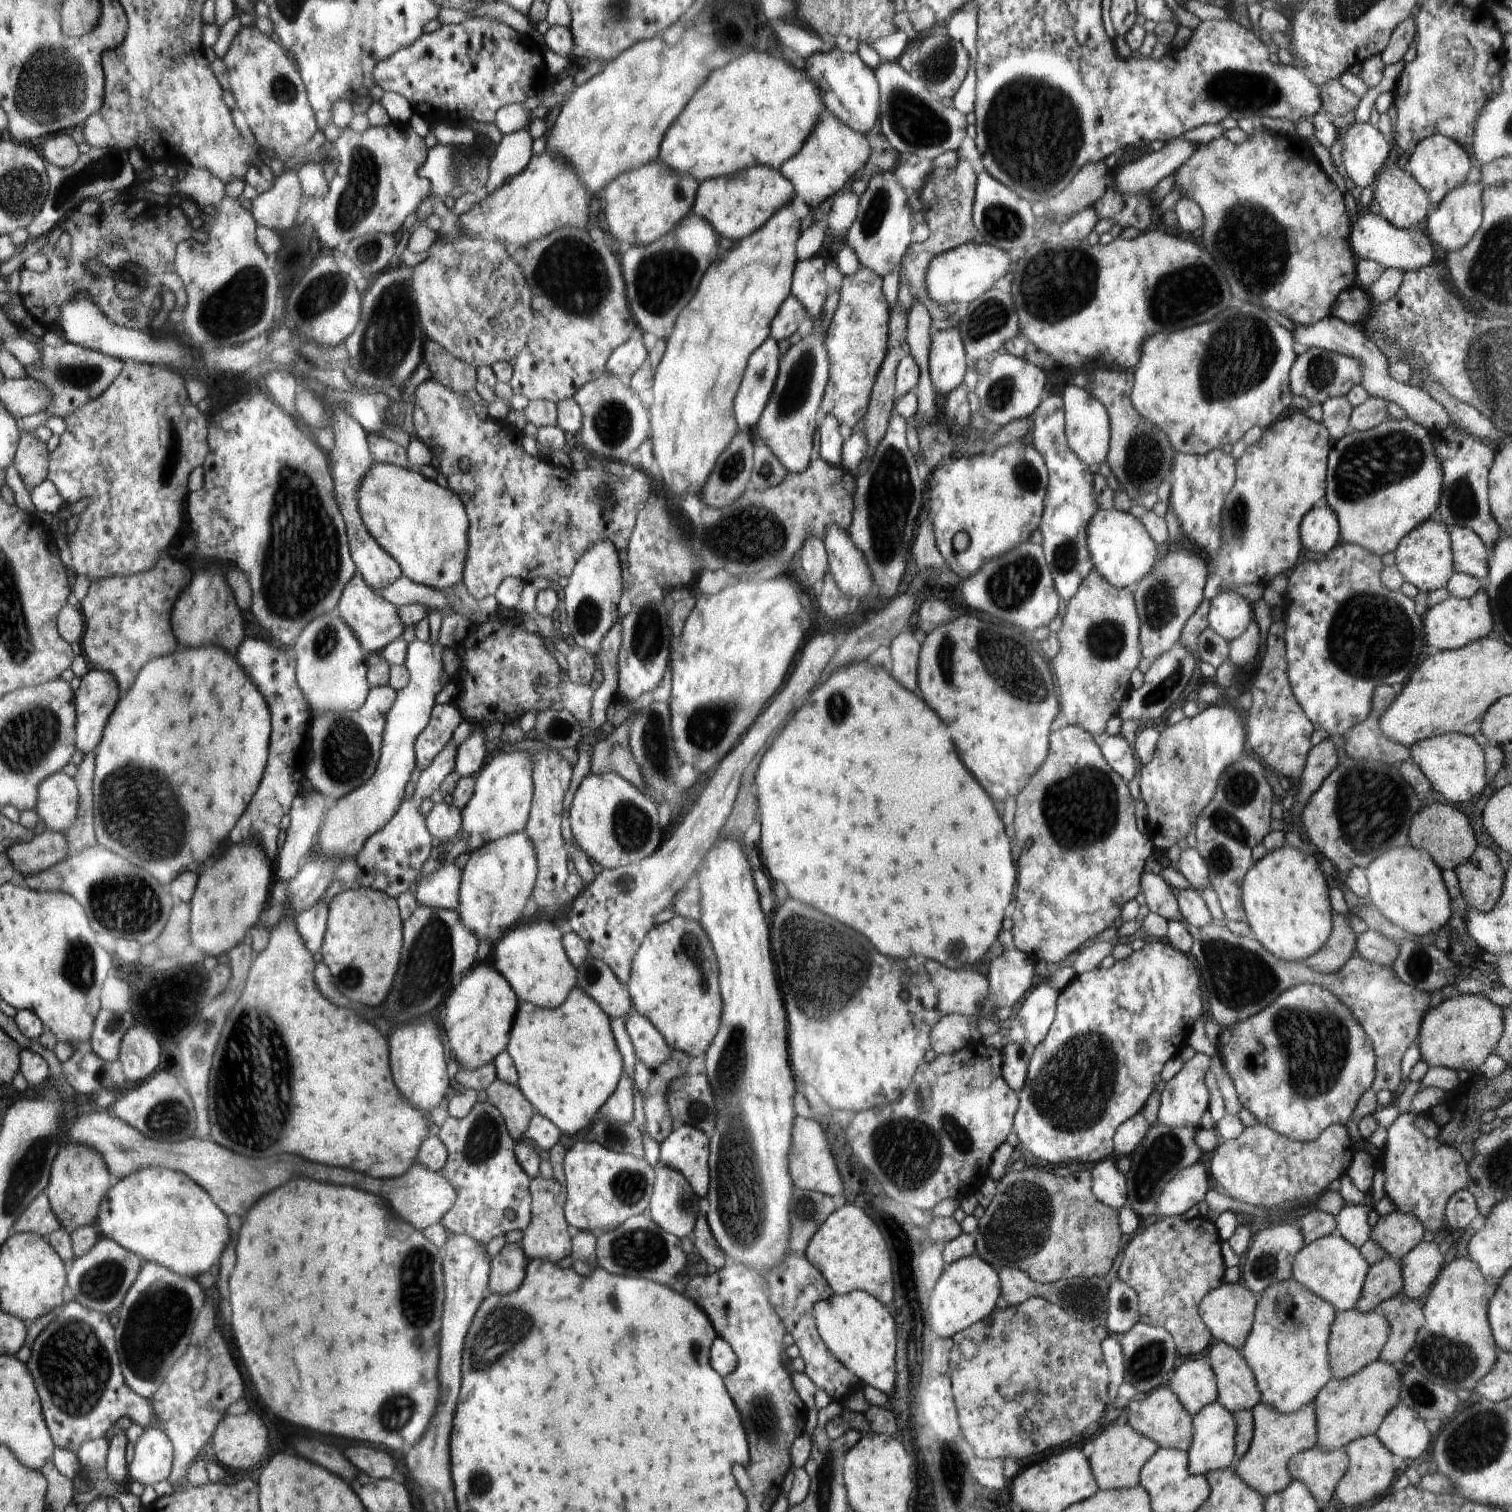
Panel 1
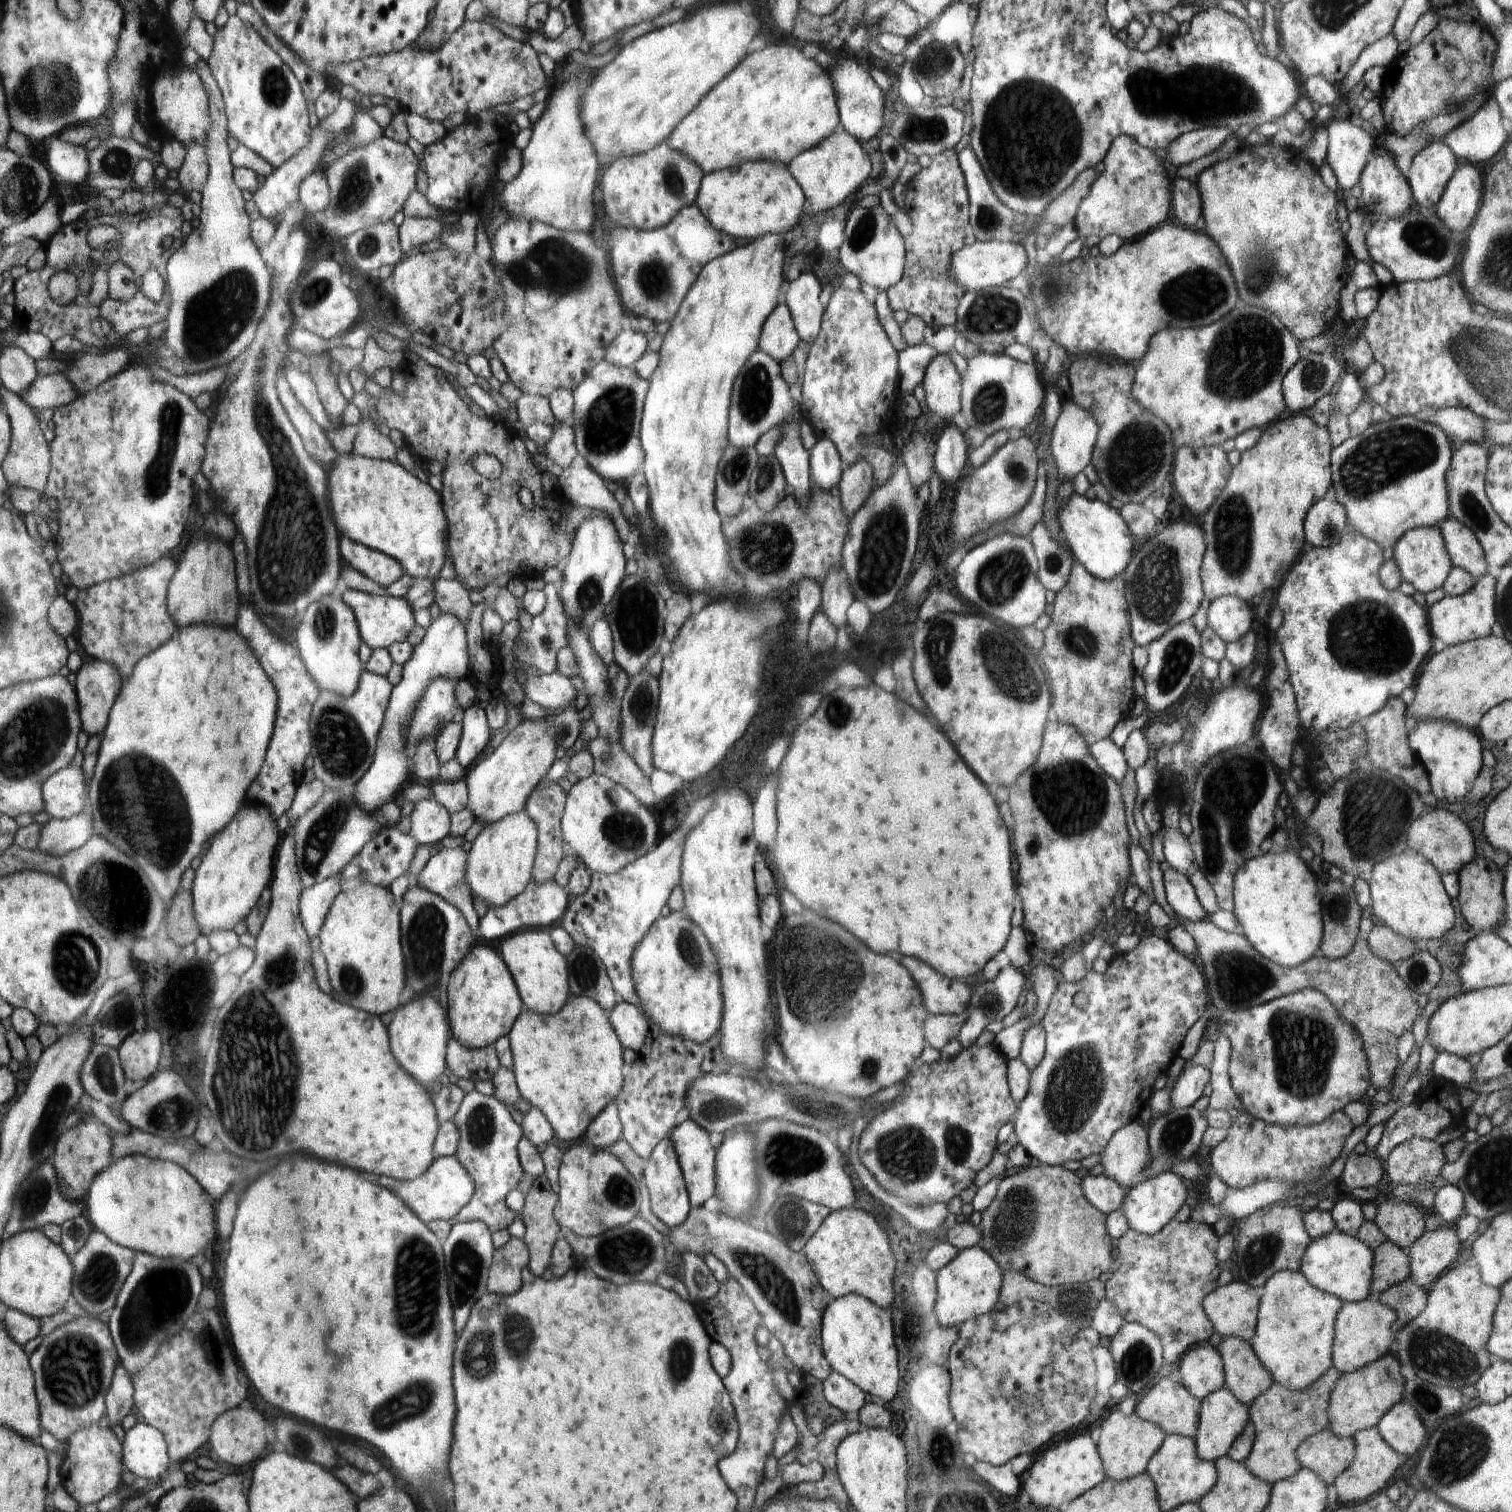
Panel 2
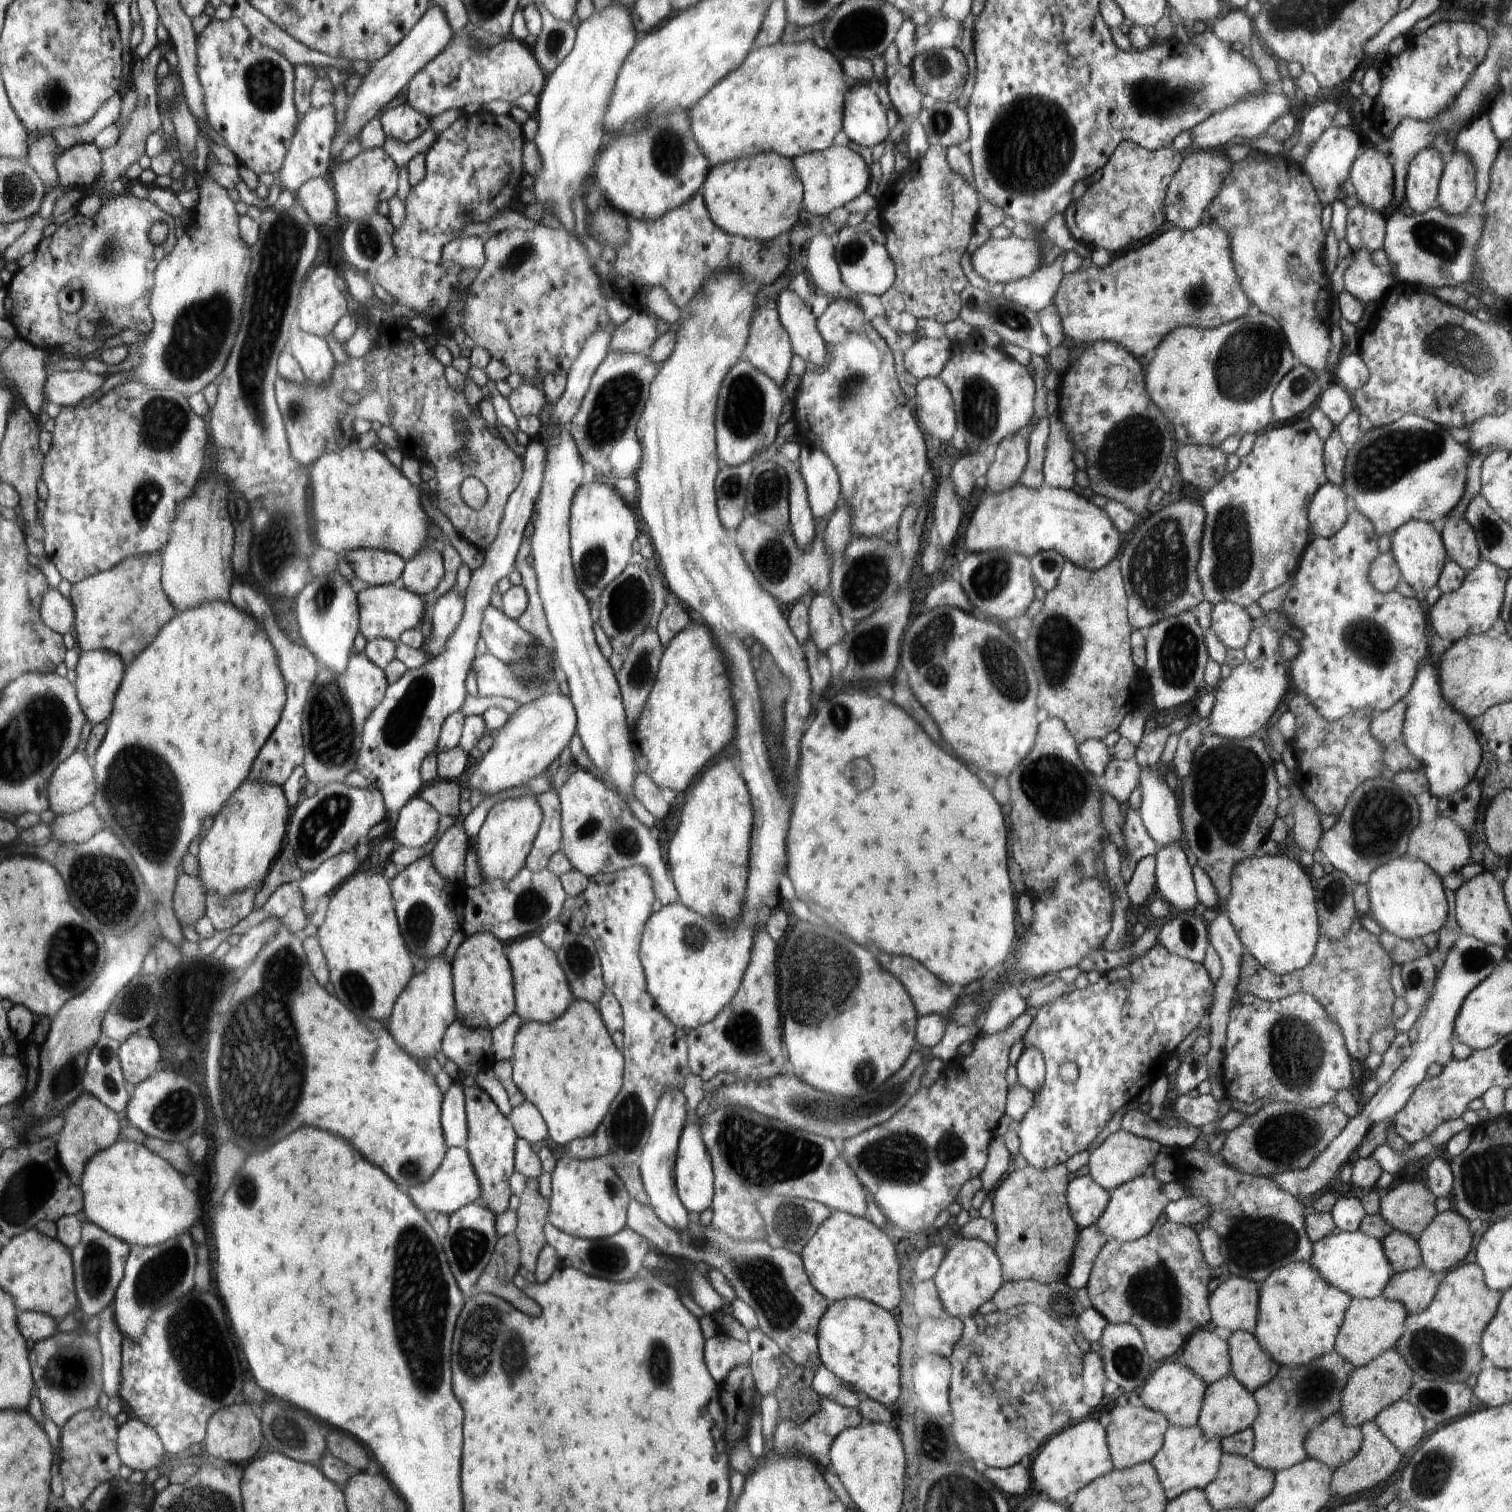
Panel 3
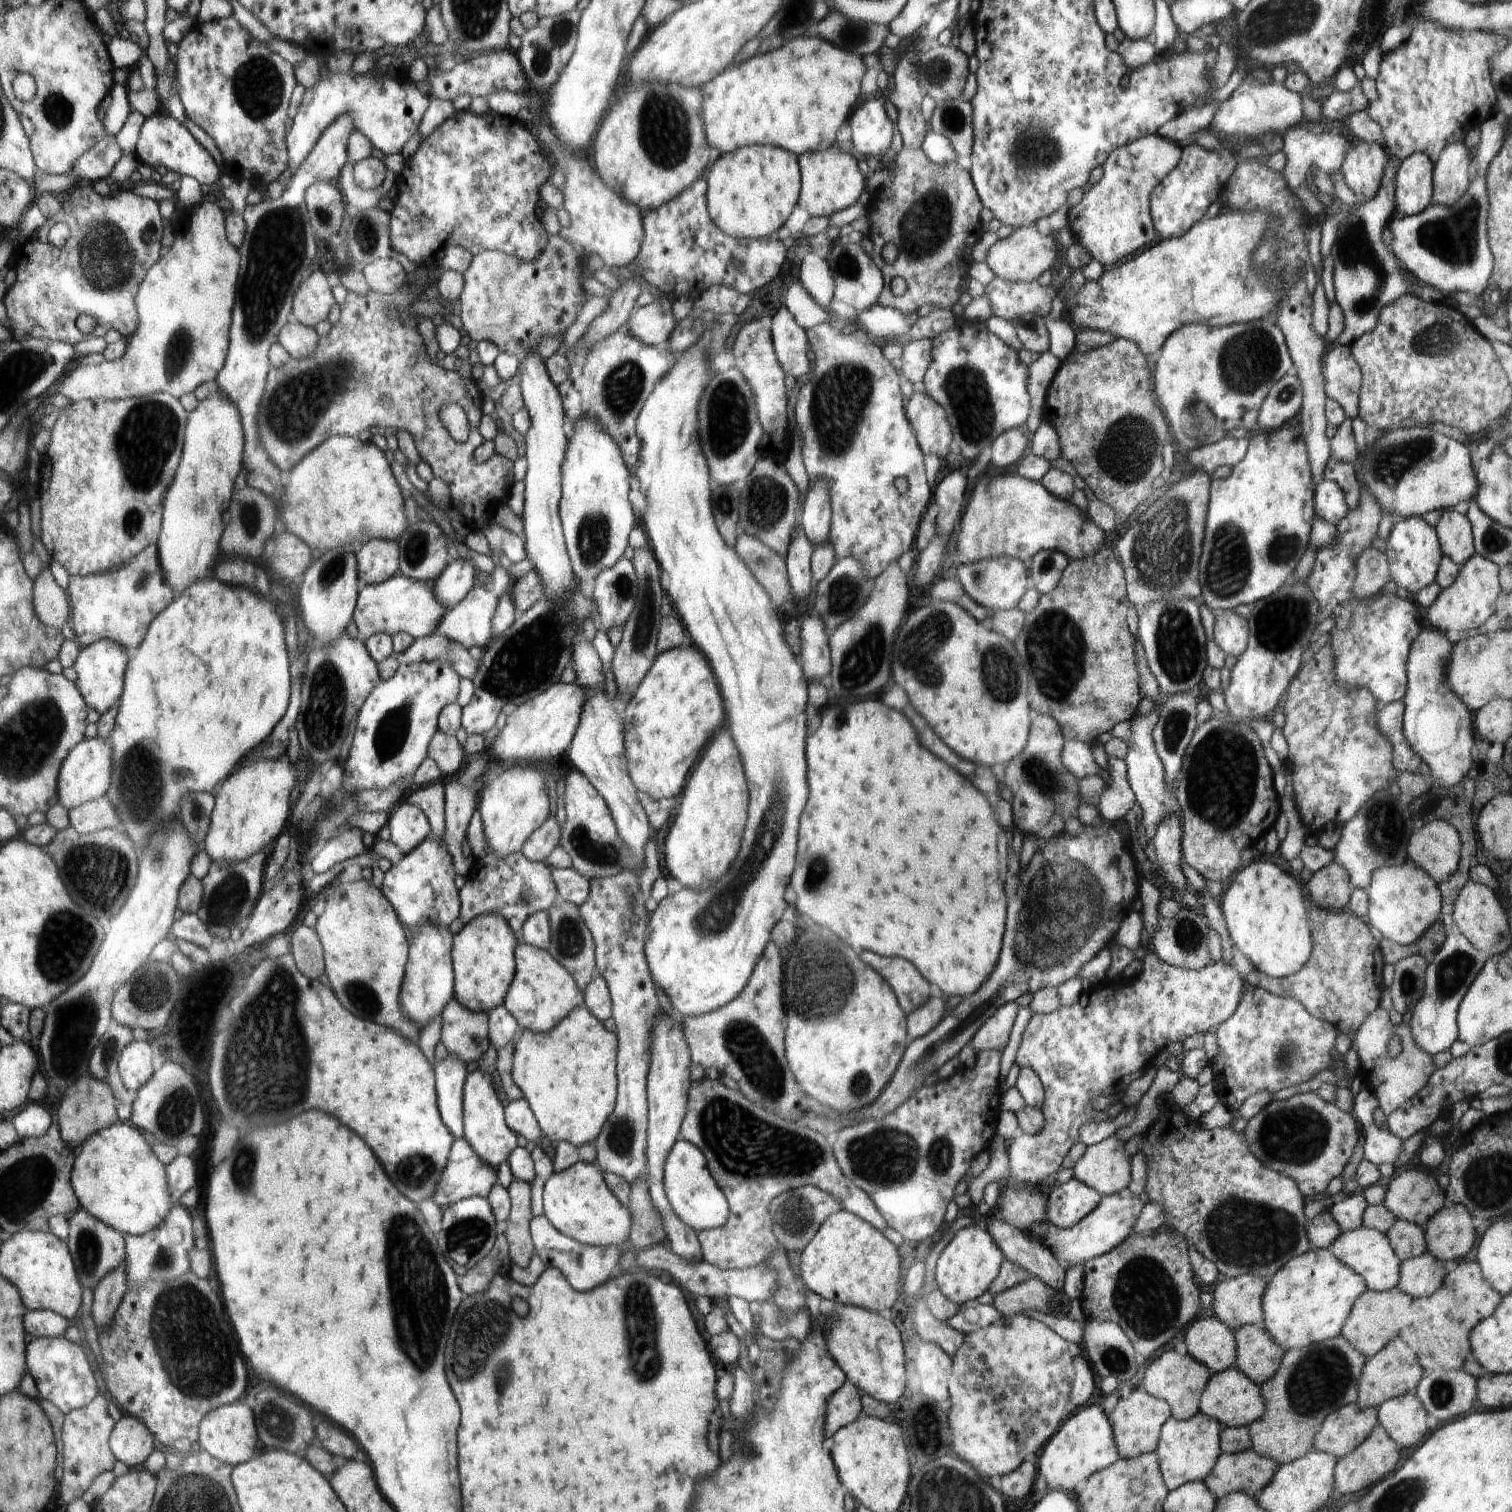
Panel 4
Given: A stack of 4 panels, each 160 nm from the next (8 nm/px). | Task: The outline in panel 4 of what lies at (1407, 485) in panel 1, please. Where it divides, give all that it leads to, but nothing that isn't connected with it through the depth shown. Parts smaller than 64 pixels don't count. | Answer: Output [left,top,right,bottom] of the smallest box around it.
[1357,423,1477,519]

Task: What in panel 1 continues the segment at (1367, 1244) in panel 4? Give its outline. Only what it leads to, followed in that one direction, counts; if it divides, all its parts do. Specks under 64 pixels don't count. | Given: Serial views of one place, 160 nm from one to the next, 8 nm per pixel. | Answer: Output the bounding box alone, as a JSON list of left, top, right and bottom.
[1292,1232,1370,1311]

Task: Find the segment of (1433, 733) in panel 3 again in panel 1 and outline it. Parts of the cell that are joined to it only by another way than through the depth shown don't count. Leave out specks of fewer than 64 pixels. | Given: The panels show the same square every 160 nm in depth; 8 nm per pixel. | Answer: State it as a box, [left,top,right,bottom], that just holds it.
[1409,733,1486,807]

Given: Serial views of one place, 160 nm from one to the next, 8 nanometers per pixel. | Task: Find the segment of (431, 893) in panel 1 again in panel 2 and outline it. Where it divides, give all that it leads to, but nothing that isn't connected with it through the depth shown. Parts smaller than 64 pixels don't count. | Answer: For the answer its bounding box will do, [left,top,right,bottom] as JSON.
[418,847,479,932]

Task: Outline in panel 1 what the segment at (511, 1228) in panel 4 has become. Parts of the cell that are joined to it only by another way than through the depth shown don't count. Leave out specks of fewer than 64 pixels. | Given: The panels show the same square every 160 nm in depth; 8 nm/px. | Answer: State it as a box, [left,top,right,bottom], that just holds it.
[520,1175,570,1263]

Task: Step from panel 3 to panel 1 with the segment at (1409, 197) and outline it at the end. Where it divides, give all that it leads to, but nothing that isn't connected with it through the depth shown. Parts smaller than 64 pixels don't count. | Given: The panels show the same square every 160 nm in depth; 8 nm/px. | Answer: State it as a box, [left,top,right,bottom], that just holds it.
[1405,134,1474,205]

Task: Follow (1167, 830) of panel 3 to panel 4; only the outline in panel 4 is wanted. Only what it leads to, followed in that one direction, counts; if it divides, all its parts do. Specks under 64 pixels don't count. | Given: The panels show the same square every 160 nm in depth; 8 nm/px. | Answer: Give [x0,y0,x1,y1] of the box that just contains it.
[1124,706,1179,843]

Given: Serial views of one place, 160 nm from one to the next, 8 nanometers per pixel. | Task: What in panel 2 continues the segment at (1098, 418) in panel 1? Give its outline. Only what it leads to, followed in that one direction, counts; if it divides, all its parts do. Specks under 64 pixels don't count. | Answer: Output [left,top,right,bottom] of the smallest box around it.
[1050,398,1099,479]

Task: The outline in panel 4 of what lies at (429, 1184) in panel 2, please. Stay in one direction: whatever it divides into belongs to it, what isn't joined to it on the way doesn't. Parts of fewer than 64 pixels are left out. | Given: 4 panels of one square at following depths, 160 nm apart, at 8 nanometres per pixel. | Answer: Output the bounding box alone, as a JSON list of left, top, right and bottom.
[430,1137,498,1208]

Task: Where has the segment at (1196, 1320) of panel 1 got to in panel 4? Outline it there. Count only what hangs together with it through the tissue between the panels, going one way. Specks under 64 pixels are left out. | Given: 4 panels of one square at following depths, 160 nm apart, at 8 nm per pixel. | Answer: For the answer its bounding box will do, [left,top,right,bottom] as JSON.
[1079,1228,1202,1359]

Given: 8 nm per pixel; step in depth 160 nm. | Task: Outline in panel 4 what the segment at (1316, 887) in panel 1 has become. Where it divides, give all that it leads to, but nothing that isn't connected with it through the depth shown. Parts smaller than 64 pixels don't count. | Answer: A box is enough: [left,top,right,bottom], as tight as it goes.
[1220,861,1312,978]

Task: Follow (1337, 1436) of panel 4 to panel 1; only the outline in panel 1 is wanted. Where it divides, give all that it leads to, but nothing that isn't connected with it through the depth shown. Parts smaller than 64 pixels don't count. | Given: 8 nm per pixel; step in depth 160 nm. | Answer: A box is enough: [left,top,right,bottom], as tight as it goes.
[1288,1446,1348,1506]

